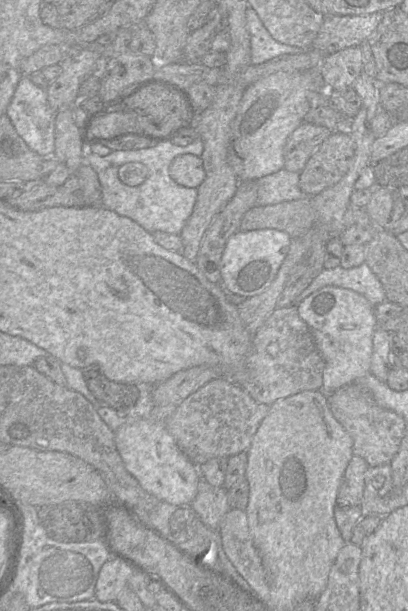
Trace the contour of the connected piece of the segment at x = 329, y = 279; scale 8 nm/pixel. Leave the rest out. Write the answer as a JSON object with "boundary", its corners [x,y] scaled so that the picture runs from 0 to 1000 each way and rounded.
{"boundary":[[[897,429],[858,440],[828,435],[816,440],[792,440],[760,466],[738,478],[718,499],[728,501],[770,476],[797,468],[821,468],[865,475],[890,483],[912,501],[924,501],[949,491],[941,470]]]}

